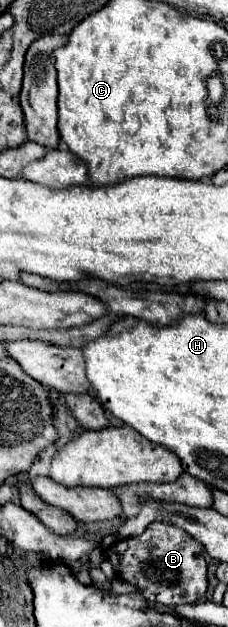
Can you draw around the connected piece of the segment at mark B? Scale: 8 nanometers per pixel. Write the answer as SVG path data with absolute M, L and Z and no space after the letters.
M155 521L139 537L119 539L107 549L107 553L117 553L113 557L115 571L121 579L141 589L141 595L161 607L177 607L185 603L197 603L207 591L207 563L203 557L203 545L191 541L181 529Z

